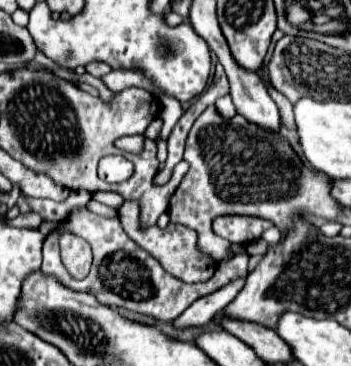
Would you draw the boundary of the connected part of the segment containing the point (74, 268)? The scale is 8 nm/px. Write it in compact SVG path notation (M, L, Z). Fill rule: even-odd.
M62 232L60 250L62 250L62 262L68 268L68 272L74 278L86 278L92 264L92 250L88 242L70 232Z

